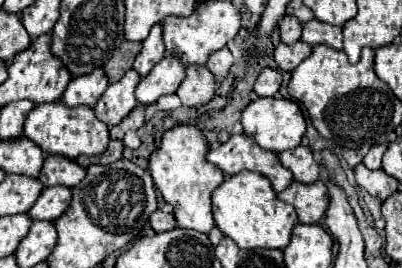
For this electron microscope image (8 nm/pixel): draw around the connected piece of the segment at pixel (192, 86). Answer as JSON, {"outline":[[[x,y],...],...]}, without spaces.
{"outline":[[[188,66],[186,78],[178,88],[178,96],[184,106],[202,106],[212,100],[216,92],[214,76],[208,72],[206,66]]]}

